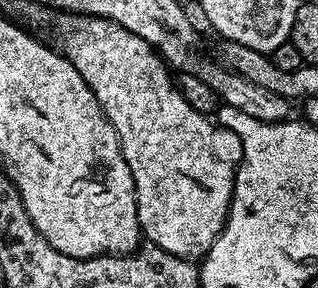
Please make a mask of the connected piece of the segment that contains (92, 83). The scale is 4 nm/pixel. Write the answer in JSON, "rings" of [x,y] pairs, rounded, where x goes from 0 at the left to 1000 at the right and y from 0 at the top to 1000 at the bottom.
{"rings":[[[192,59],[201,63],[189,73],[186,181],[245,247],[245,260],[270,274],[340,424],[377,472],[377,507],[428,639],[428,729],[443,813],[535,885],[638,896],[673,830],[686,830],[717,757],[742,583],[767,549],[748,469],[704,448],[664,403],[642,403],[597,372],[553,309],[544,257],[516,201],[472,149],[459,149],[459,135],[396,108],[396,94],[330,59]]]}

